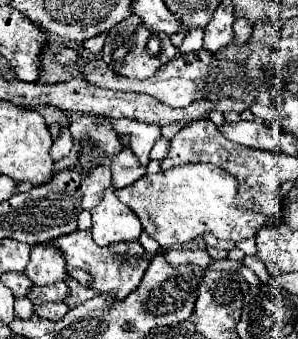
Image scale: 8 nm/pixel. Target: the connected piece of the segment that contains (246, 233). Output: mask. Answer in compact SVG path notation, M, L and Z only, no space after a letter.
M185 164L167 172L145 174L131 186L115 190L115 196L139 216L143 230L167 250L183 246L207 232L219 240L239 242L253 238L259 228L279 222L275 216L265 216L239 206L239 190L239 180L215 164Z

